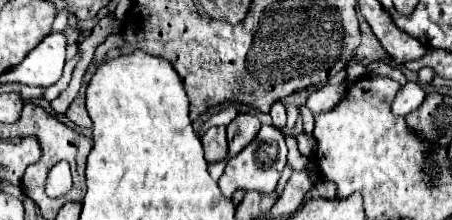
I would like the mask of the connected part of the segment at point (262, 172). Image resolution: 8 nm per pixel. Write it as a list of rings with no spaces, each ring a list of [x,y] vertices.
[[[262,126],[256,138],[236,156],[230,158],[226,164],[224,174],[218,180],[218,186],[226,198],[232,196],[236,188],[244,190],[260,190],[260,192],[272,192],[278,184],[278,178],[282,174],[282,168],[286,166],[286,144],[284,134],[274,126]]]

